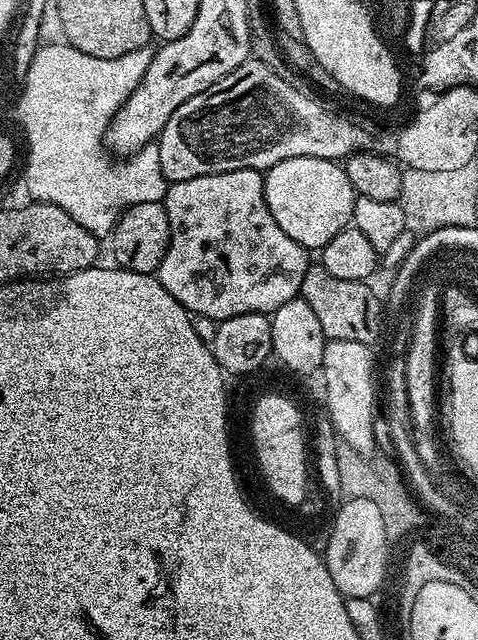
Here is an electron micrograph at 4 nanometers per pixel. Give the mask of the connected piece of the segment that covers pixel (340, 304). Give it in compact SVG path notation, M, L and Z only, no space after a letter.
M312 266L304 274L300 299L312 306L327 340L373 345L382 332L384 304L379 293L366 282L332 278L321 266Z

